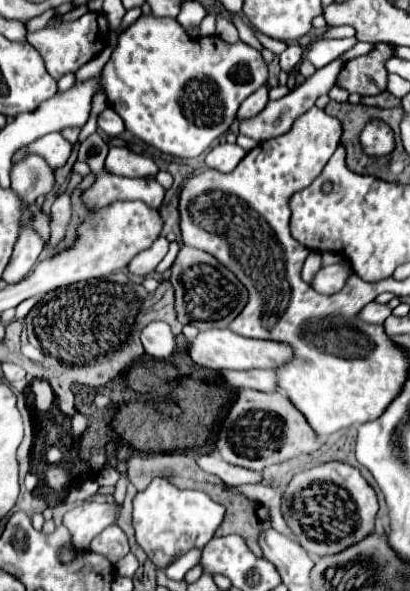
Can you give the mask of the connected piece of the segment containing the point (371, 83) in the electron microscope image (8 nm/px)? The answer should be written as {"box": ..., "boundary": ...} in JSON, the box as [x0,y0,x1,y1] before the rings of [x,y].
{"box":[336,43,392,95],"boundary":[[[378,43],[372,53],[348,61],[338,75],[336,85],[358,95],[378,95],[386,91],[388,73],[384,69],[384,61],[388,57],[392,57],[392,45]]]}

